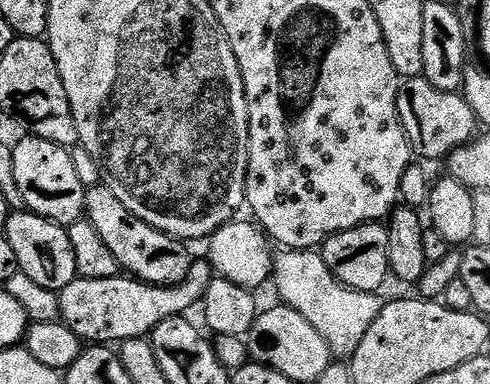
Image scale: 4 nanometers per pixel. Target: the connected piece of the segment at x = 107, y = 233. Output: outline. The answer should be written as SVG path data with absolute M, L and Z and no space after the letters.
M99 185L87 190L84 215L96 229L100 241L108 245L112 257L116 257L119 268L127 276L141 279L154 287L175 287L188 277L192 262L192 254L186 248L189 246L183 240L174 239L168 233L148 225L148 221L140 221L140 217L128 213L128 209L116 201L107 187Z

